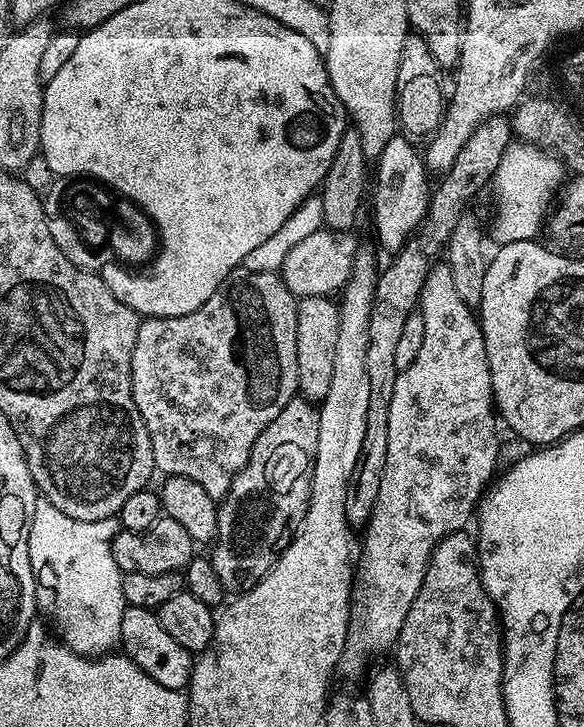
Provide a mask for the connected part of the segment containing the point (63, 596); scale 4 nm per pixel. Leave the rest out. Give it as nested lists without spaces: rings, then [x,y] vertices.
[[[37,499],[34,514],[28,531],[30,566],[36,579],[36,603],[39,611],[44,612],[56,623],[55,631],[59,639],[74,649],[79,656],[103,656],[120,644],[122,614],[125,602],[122,598],[122,573],[118,562],[114,562],[112,540],[118,531],[115,519],[82,522],[62,514],[58,506],[49,500]]]

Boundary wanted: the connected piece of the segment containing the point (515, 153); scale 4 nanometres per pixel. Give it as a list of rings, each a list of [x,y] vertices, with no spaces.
[[[509,144],[490,185],[491,191],[496,191],[496,221],[492,224],[492,234],[490,230],[491,239],[493,236],[497,245],[537,239],[541,235],[540,227],[543,224],[545,227],[550,205],[565,180],[566,169],[555,156],[534,144]]]

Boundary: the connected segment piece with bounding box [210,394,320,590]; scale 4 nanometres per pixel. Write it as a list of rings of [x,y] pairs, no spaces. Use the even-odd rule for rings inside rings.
[[[299,394],[293,396],[282,414],[258,434],[246,466],[219,501],[218,530],[210,548],[210,559],[224,589],[253,588],[296,535],[296,527],[308,509],[314,458],[318,454],[319,421],[320,413],[313,401]]]

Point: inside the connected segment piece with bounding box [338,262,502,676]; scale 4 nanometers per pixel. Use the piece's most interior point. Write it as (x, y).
(441, 454)

